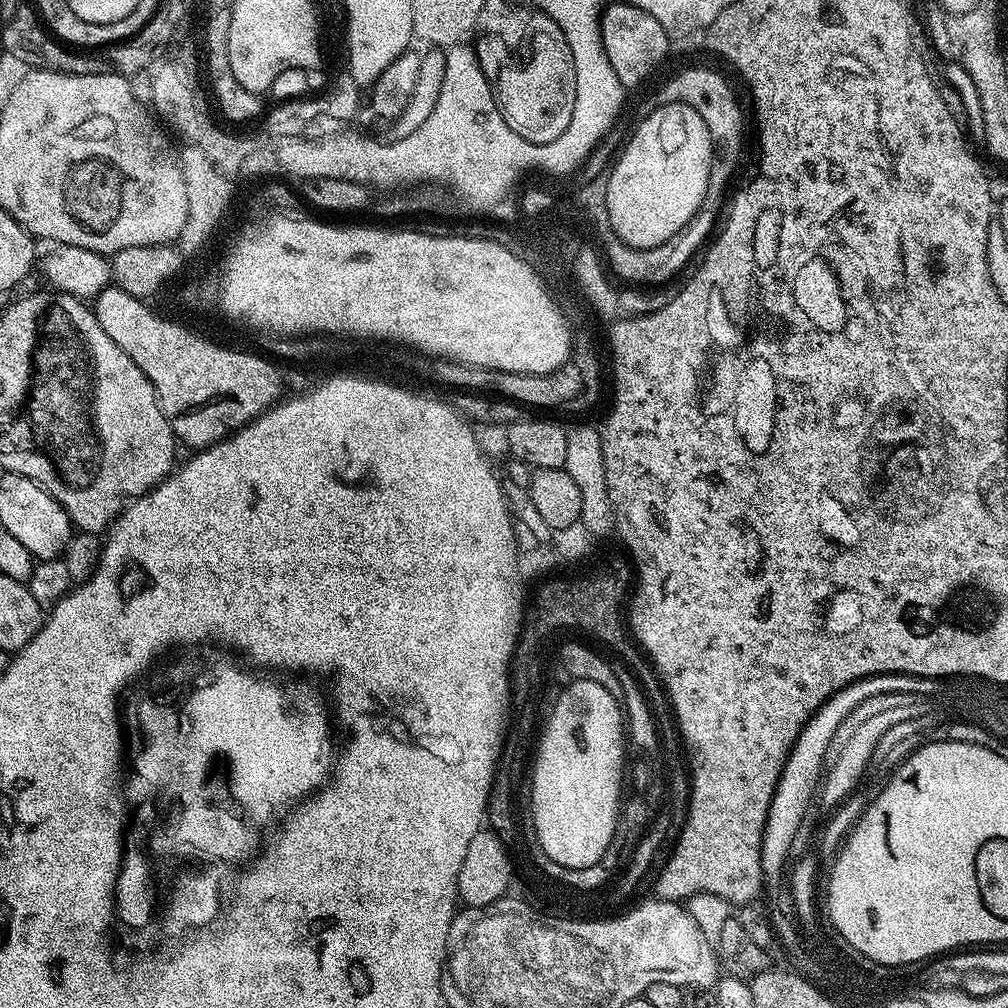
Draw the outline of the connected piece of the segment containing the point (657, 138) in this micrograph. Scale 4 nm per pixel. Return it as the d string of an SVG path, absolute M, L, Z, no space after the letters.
M661 103L659 107L633 130L624 153L608 172L606 206L610 222L614 231L632 244L656 244L656 240L672 236L676 227L692 216L696 200L704 193L704 176L708 176L708 136L704 136L704 124L696 120L696 112L688 112L688 108L671 108L668 103Z

